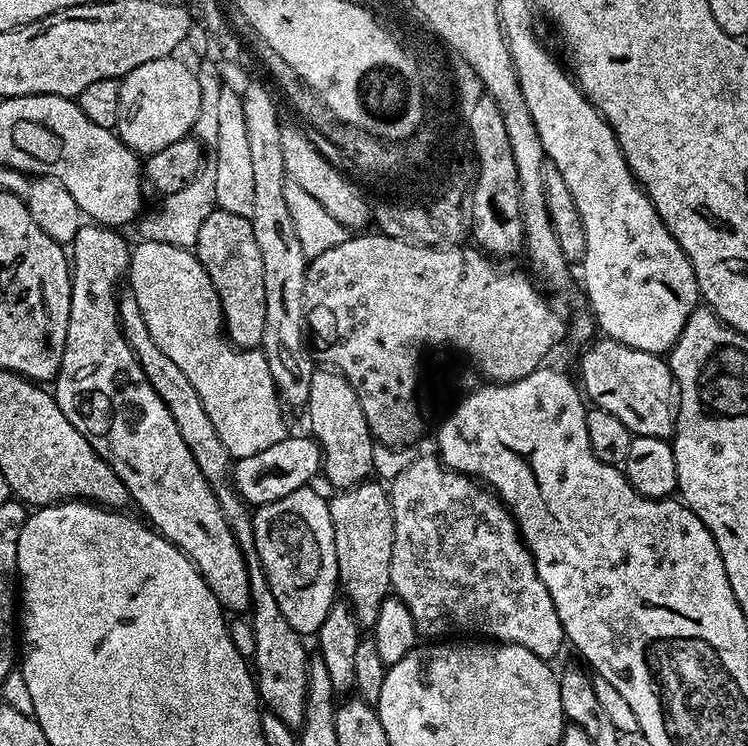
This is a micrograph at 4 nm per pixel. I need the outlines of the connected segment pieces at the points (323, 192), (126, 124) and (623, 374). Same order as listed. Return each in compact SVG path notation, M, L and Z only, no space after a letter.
M281 127L280 141L282 142L282 162L287 179L293 184L302 186L306 194L310 194L343 228L349 230L364 230L372 220L372 208L364 201L364 196L316 149L316 144L300 128Z
M175 55L158 58L154 62L142 62L142 66L134 66L120 80L120 101L118 102L118 122L115 133L130 151L147 158L156 151L170 146L187 137L192 132L194 122L198 118L198 110L202 110L202 90L198 86L195 71L187 68Z
M607 338L593 339L585 348L588 349L580 356L579 383L583 395L589 401L592 399L595 407L606 410L606 414L614 414L633 436L671 437L674 420L670 415L670 404L668 408L668 391L673 391L674 381L667 359L655 352L634 350Z

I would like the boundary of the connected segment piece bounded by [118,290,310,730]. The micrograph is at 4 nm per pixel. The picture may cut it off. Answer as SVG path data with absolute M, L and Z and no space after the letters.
M131 290L119 293L118 307L120 329L130 350L134 350L134 358L138 358L138 366L142 366L142 374L146 374L146 382L150 382L150 386L154 386L154 394L158 394L158 398L166 402L166 410L170 410L170 418L174 418L178 434L182 434L190 454L194 454L194 462L198 462L198 470L202 470L206 482L210 482L210 490L214 490L214 498L218 498L218 506L222 506L222 518L226 518L226 526L230 526L230 534L234 534L244 555L250 578L250 623L256 639L254 679L259 703L280 718L288 728L299 729L306 714L310 653L304 649L305 637L294 631L290 622L286 622L282 610L278 610L278 601L270 590L270 582L266 578L254 542L253 509L232 484L234 457L228 453L226 446L222 446L222 438L218 438L218 430L214 430L214 422L210 422L210 414L206 414L206 406L202 406L202 398L198 398L198 390L194 390L190 378L186 378L181 368L162 351L162 346L158 346L158 342L150 338L150 330L146 330L146 318L142 318L142 310Z

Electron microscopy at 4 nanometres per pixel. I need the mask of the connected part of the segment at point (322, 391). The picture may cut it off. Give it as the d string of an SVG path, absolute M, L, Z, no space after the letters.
M320 366L313 371L307 412L307 431L320 446L323 479L328 479L336 490L353 488L355 484L365 483L374 472L374 437L366 422L366 414L362 414L362 404L358 402L356 391L344 373L328 366Z

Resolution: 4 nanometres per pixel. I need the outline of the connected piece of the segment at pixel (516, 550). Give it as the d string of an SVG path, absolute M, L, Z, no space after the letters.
M420 454L390 481L388 497L394 518L394 546L390 554L391 591L395 599L401 600L406 610L410 610L410 618L414 618L414 626L421 637L452 638L455 637L452 636L455 632L465 632L468 635L465 637L468 638L487 638L492 642L517 644L530 650L530 654L547 661L551 661L552 656L559 654L560 647L565 647L566 637L562 630L562 622L558 618L558 610L554 610L550 590L546 590L546 586L542 586L542 580L538 578L536 561L528 552L528 547L524 545L524 537L521 536L516 521L512 519L512 513L504 507L504 503L495 492L489 490L483 483L477 482L473 477L463 476L461 472L453 472L452 469L440 463L435 455L422 456Z

